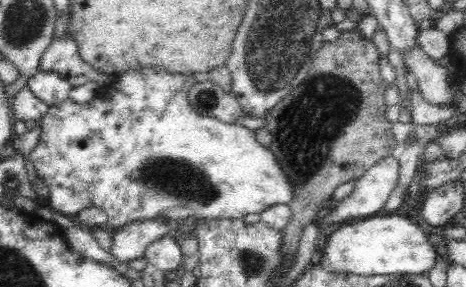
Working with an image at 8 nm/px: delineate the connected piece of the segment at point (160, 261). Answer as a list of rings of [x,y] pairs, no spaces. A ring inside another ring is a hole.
[[[171,234],[165,235],[161,240],[152,242],[145,252],[143,258],[151,269],[159,269],[162,271],[174,271],[181,265],[181,249],[177,240]]]

